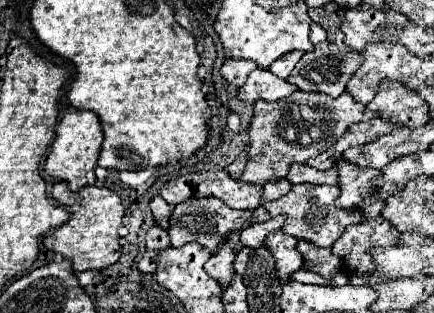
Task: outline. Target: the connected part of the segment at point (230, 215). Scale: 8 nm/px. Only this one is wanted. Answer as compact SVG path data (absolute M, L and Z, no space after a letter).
M203 197L203 199L187 199L185 203L179 203L173 213L171 213L171 227L169 227L169 237L173 247L183 247L185 243L199 243L209 249L209 253L215 253L219 245L225 243L227 235L231 231L241 231L247 227L251 211L235 211L227 205L223 205L215 197Z

